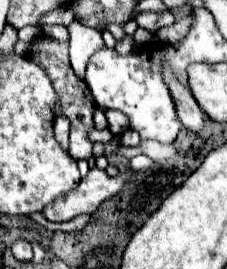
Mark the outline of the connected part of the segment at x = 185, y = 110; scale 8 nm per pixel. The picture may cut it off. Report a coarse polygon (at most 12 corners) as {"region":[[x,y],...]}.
{"region":[[168,81],[182,125],[194,133],[206,115],[188,89]]}

